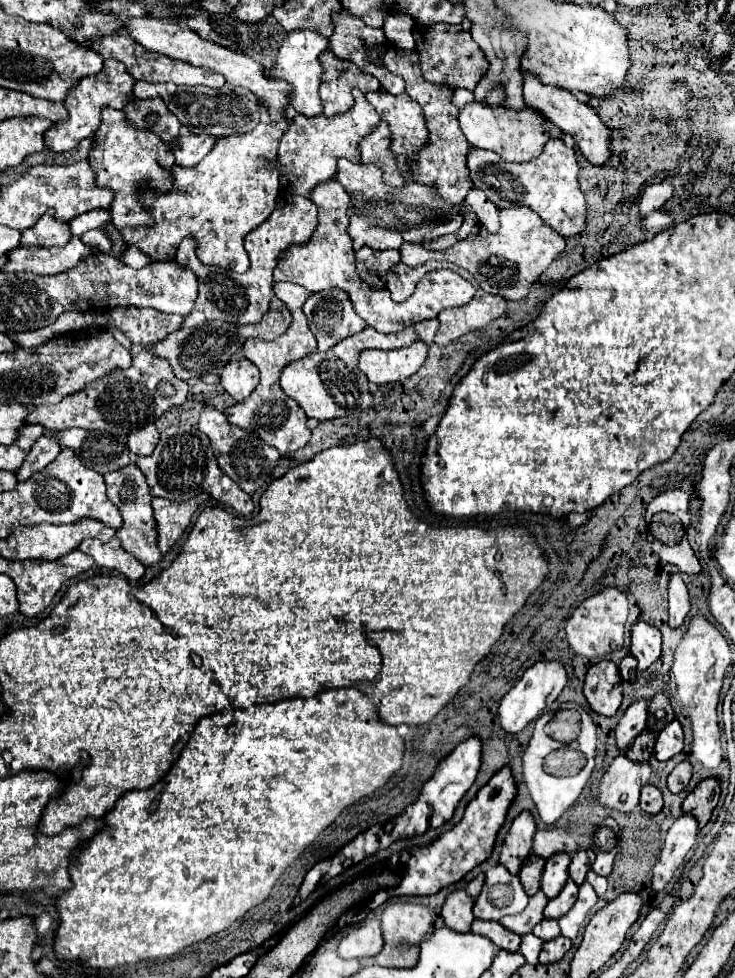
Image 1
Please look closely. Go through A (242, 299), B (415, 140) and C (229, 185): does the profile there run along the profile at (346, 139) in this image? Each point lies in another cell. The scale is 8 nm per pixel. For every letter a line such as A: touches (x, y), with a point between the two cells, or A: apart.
A: touches (299, 194)
B: touches (372, 106)
C: touches (282, 136)

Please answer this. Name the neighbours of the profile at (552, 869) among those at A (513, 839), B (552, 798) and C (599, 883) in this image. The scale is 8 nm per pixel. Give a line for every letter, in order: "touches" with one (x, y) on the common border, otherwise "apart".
A: apart
B: apart
C: apart

